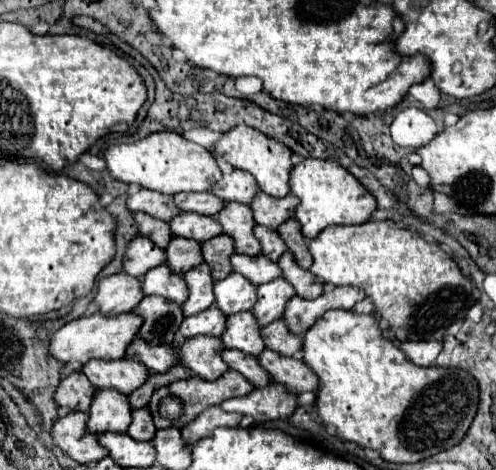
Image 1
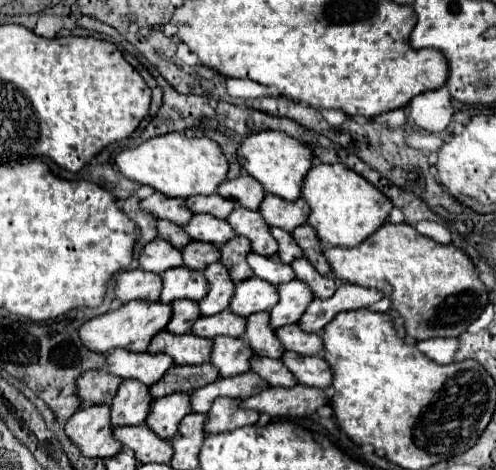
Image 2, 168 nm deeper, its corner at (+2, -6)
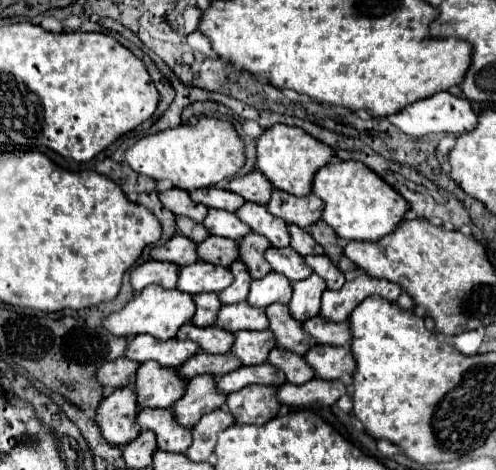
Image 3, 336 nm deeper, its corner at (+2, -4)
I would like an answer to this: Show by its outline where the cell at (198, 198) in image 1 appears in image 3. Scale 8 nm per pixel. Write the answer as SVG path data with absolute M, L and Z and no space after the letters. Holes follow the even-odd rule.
M206 187L206 189L194 189L190 193L192 201L202 203L202 205L244 205L244 199L232 191L226 189L216 189L216 187Z

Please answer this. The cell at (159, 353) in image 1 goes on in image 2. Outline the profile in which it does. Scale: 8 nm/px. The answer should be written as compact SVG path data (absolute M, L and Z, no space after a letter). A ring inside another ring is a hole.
M162 331L162 335L156 335L156 339L152 339L148 351L168 353L176 365L200 365L206 363L212 353L212 339L204 339L194 333L174 335Z

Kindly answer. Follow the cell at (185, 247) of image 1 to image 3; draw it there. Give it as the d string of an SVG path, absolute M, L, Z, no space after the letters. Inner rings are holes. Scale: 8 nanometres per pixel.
M210 235L206 241L196 245L196 253L200 261L222 265L222 267L228 267L236 259L236 249L238 249L236 241L226 237L216 237L216 235Z

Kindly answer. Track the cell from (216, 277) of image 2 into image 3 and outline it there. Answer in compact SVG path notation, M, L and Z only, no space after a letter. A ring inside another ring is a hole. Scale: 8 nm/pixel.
M234 261L228 269L230 269L230 273L234 275L234 281L232 281L232 285L228 285L226 289L222 289L222 291L218 293L222 305L244 301L244 299L248 297L248 287L250 287L250 281L252 281L252 277L250 277L248 269L244 267L244 263Z

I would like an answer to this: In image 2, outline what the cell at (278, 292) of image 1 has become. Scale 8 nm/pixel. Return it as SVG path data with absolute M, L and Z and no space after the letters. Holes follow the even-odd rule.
M290 281L290 283L282 283L278 287L280 293L280 301L278 305L270 311L270 325L274 329L290 325L290 323L298 323L300 317L304 315L308 303L314 299L314 293L310 287L306 287L304 281Z

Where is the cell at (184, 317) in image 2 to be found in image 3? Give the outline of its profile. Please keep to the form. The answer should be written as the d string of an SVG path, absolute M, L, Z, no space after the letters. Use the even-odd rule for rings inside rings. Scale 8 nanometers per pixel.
M200 293L200 295L194 295L192 299L196 303L196 313L194 313L190 323L196 327L212 325L218 309L222 307L222 303L218 301L218 295L216 293Z

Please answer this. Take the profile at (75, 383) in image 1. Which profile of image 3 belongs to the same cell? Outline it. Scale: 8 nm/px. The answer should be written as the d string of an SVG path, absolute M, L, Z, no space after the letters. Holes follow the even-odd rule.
M118 357L116 361L104 363L96 373L94 379L102 385L102 387L112 387L112 389L120 389L120 387L132 387L134 385L134 377L136 377L136 369L138 363L130 361L126 357Z

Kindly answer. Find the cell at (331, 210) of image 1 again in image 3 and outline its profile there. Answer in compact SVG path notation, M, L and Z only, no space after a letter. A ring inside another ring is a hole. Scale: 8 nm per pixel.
M332 161L324 165L312 183L312 193L324 201L322 219L346 241L376 241L392 233L408 211L408 203L374 171L360 161Z

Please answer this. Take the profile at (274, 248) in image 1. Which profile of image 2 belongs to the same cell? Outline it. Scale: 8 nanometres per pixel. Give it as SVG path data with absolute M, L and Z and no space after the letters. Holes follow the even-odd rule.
M272 227L270 231L272 231L274 239L276 239L276 241L278 241L278 245L280 245L278 255L280 255L280 259L282 259L284 263L292 263L292 261L294 261L294 259L298 259L298 257L304 257L304 251L296 245L296 241L294 241L292 233L282 231L282 229L278 229L278 227Z

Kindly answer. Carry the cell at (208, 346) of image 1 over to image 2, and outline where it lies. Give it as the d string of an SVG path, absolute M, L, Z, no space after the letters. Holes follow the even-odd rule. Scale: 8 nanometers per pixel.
M216 337L210 361L218 367L220 377L232 377L250 371L250 359L254 357L252 347L238 337Z

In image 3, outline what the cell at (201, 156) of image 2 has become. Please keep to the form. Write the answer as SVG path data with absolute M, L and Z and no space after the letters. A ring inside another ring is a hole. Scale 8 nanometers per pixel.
M202 117L198 125L180 125L136 141L126 151L126 163L150 179L168 179L174 187L184 191L198 187L212 187L230 179L244 165L244 145L228 121Z

